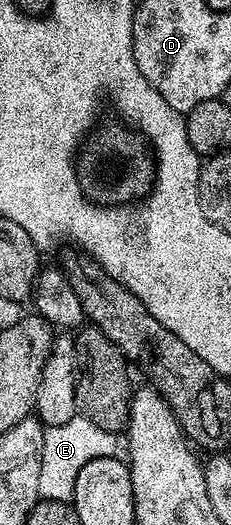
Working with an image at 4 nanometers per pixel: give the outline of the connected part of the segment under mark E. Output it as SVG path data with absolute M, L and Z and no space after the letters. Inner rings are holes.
M83 416L72 417L62 425L50 425L43 435L43 451L41 452L41 466L39 467L38 498L46 501L72 502L75 491L75 479L91 459L100 457L116 457L118 434L103 431L103 427L95 427Z

